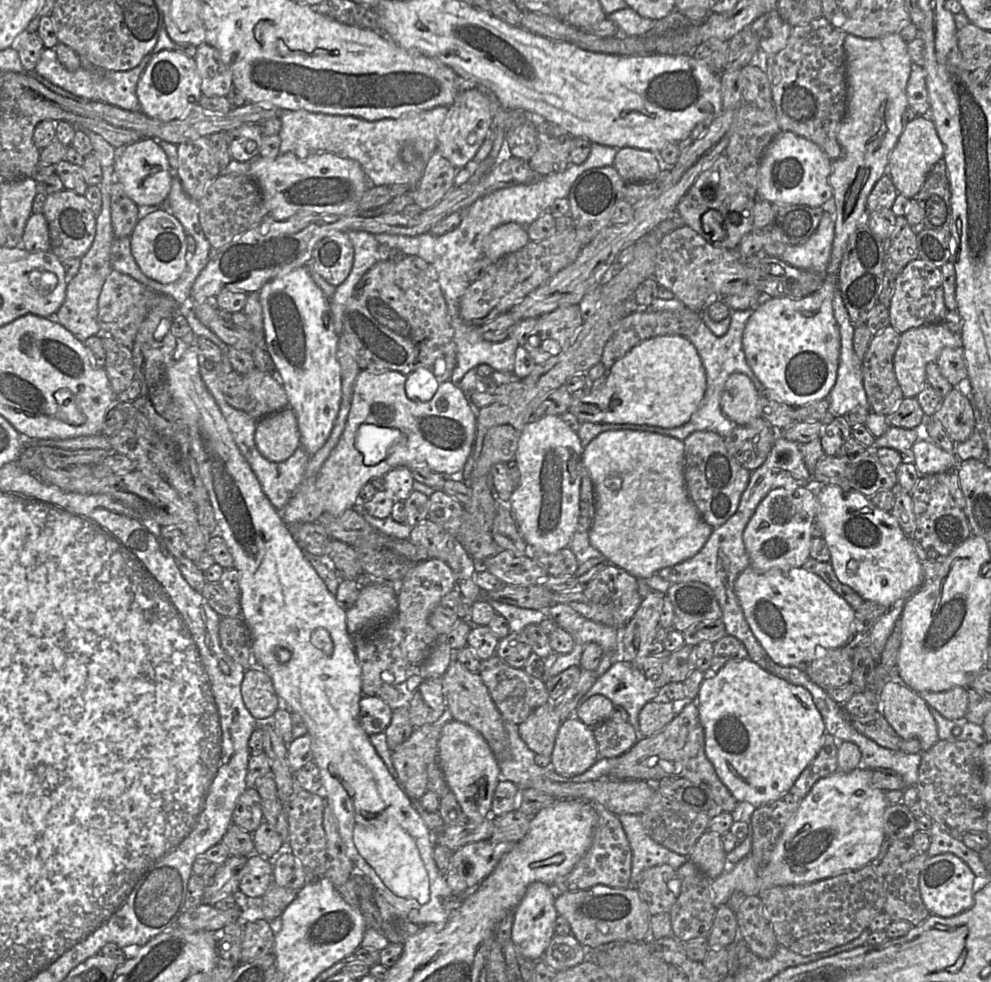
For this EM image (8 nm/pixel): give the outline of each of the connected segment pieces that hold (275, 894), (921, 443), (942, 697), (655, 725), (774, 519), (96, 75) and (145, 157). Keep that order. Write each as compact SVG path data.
M272 881L266 893L260 898L244 896L239 890L233 895L240 911L245 910L245 905L259 907L264 919L271 922L281 917L284 910L295 899L297 893L298 890L280 887Z
M917 439L912 451L913 463L921 476L956 470L959 464L955 454L938 448L930 439Z
M954 687L944 692L921 693L921 697L930 707L949 720L965 717L968 708L968 689Z
M692 700L648 702L639 713L639 725L642 735L650 737L662 731L684 706Z
M805 486L779 487L768 492L757 505L743 532L750 566L763 572L772 568L789 570L802 567L810 557L811 530L817 511L816 496Z
M165 27L161 29L158 40L151 52L149 52L140 62L140 64L129 70L123 72L110 71L105 69L85 69L80 68L76 72L67 70L57 58L55 48L44 48L41 52L40 58L34 68L34 72L48 80L52 84L62 88L63 90L73 94L74 96L93 100L97 102L107 103L117 106L120 109L140 112L141 107L137 98L136 88L138 80L150 62L150 60L162 50L175 51L176 43L169 37Z
M143 138L123 147L114 164L115 178L124 187L131 198L141 209L164 207L171 190L174 173L169 166L167 156L155 139Z

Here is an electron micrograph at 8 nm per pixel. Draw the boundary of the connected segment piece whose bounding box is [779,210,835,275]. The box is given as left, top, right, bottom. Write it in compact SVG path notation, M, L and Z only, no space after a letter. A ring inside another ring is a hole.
M824 210L820 223L809 239L788 246L779 258L785 263L819 275L825 275L829 264L835 230L835 215Z

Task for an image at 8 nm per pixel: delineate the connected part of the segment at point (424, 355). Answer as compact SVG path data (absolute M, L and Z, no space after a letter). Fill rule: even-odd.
M404 256L404 258L399 262L392 262L390 260L378 261L363 275L345 307L342 334L345 336L348 346L351 349L351 354L357 362L360 370L398 371L408 376L420 368L425 368L434 374L439 383L444 383L450 381L452 372L456 366L457 354L454 329L449 321L447 304L437 280L436 272L424 260L416 256Z

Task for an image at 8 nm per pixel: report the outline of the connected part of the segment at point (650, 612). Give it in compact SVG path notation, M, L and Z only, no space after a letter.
M652 590L642 600L633 618L622 628L624 661L631 662L641 670L649 656L651 644L659 625L666 593Z

